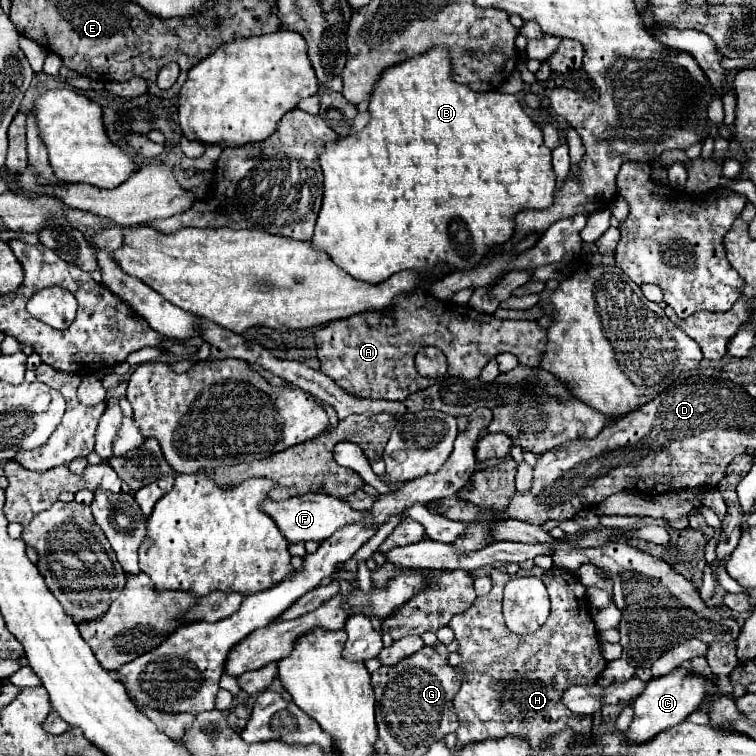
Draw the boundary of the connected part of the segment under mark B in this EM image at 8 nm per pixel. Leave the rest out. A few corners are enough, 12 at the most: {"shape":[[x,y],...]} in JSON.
{"shape":[[445,48],[319,156],[315,250],[379,284],[481,266],[553,204],[515,96]]}

